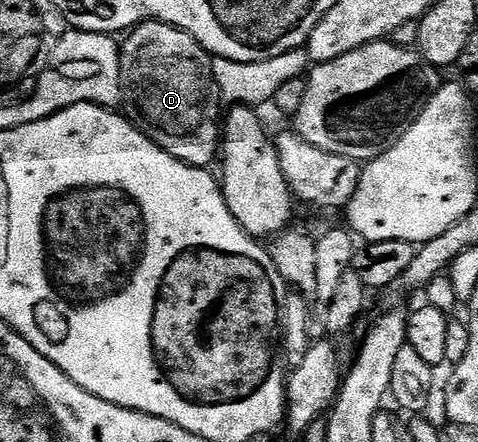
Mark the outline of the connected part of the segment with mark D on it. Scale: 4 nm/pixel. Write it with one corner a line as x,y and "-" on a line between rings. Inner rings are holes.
142,21
123,39
119,51
123,101
131,104
144,135
181,163
198,169
216,164
221,153
221,98
211,54
193,35
164,21

